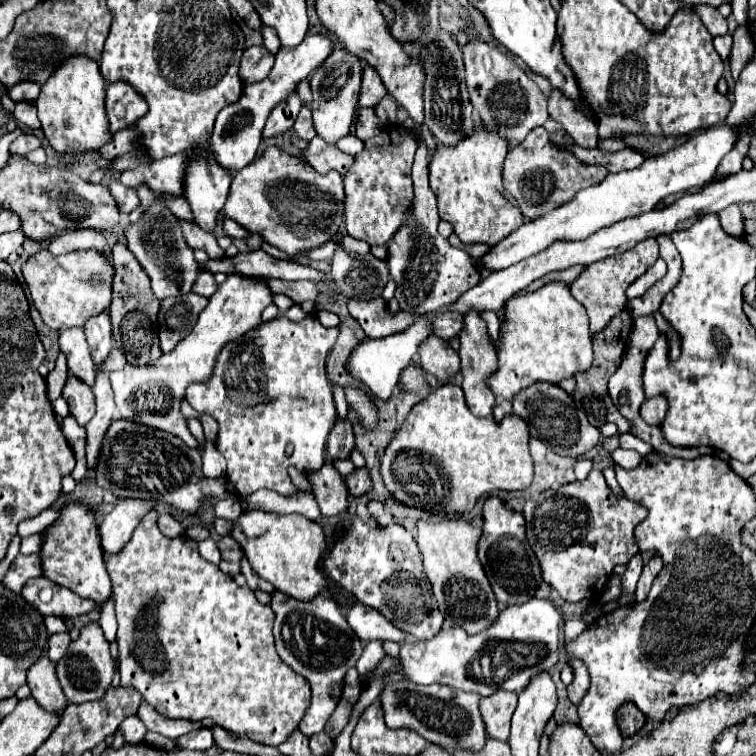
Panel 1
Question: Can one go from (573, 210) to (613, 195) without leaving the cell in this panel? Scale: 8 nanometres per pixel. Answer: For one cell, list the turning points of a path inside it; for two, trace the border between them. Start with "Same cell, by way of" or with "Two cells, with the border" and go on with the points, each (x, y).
Same cell, by way of (593, 205)

